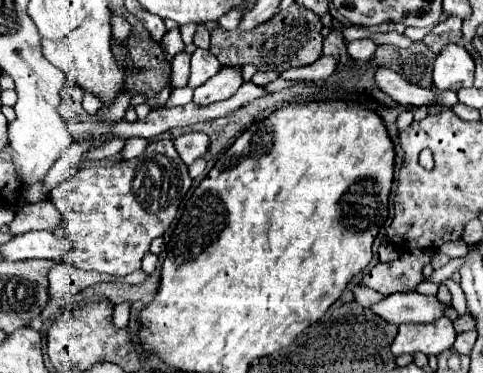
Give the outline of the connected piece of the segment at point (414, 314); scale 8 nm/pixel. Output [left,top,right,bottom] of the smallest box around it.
[372,291,446,323]

